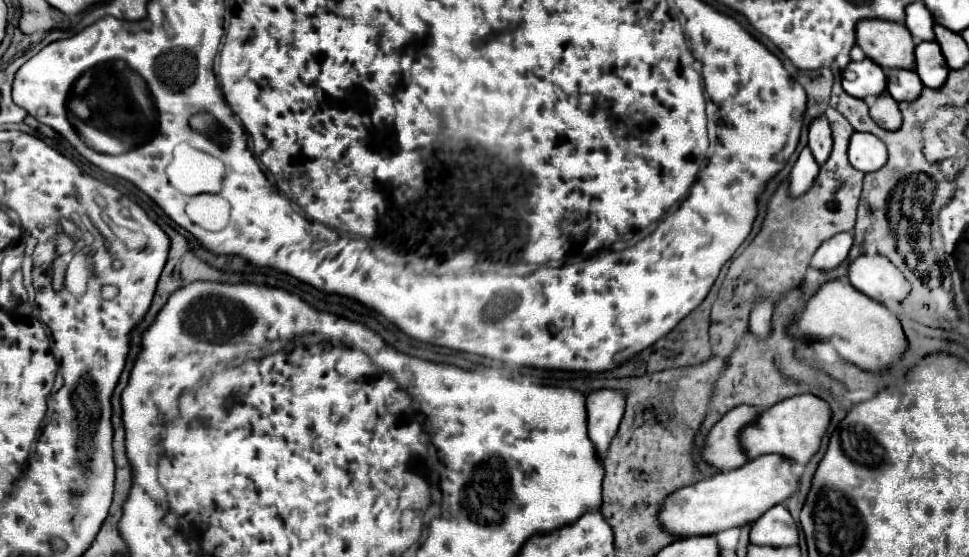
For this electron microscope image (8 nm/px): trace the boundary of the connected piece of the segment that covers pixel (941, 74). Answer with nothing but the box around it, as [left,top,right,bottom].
[915,41,949,89]

